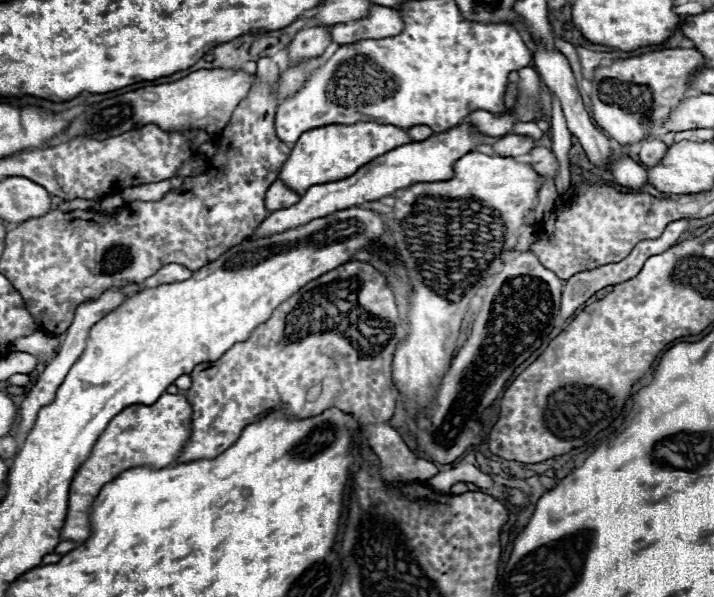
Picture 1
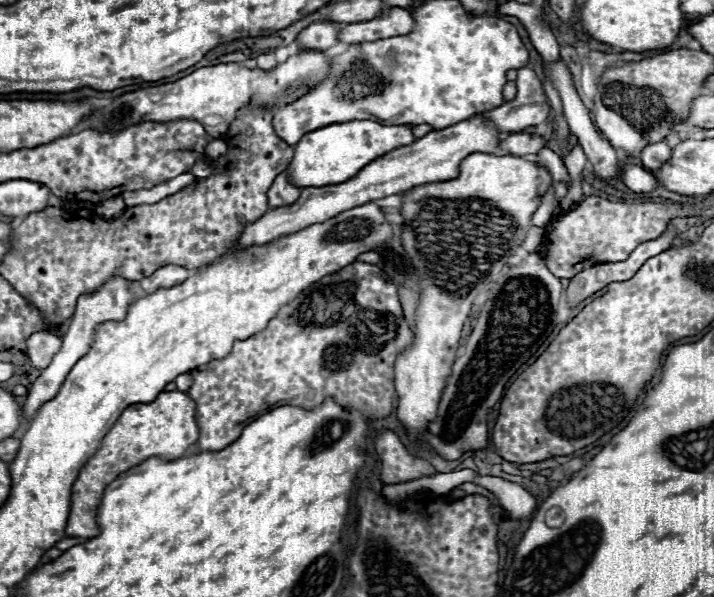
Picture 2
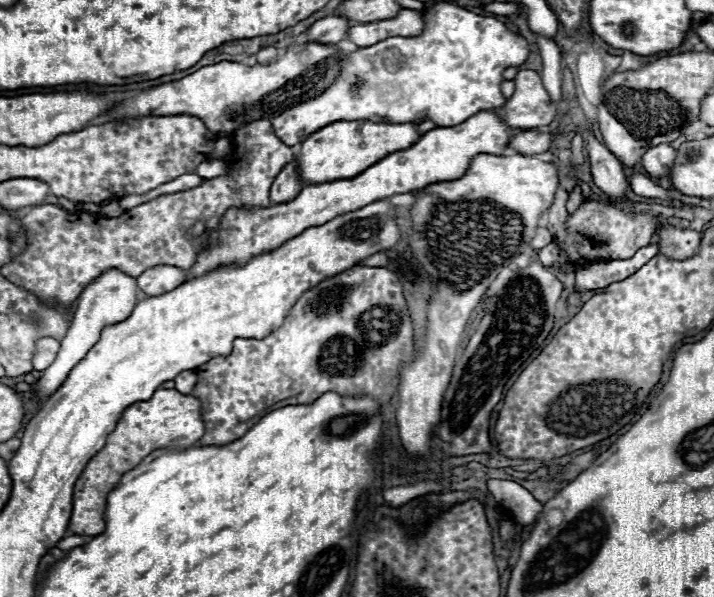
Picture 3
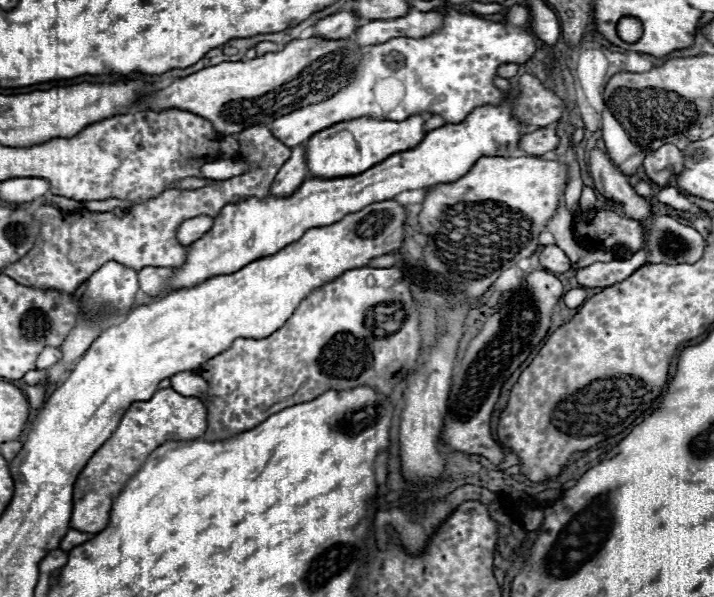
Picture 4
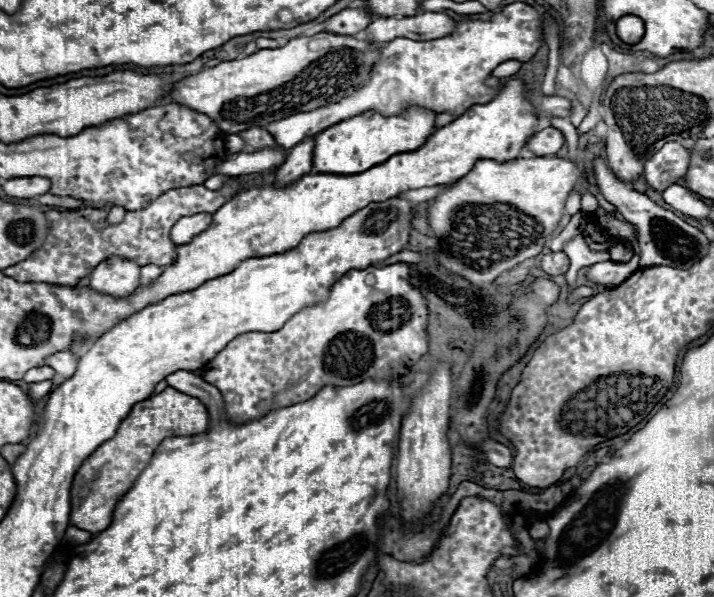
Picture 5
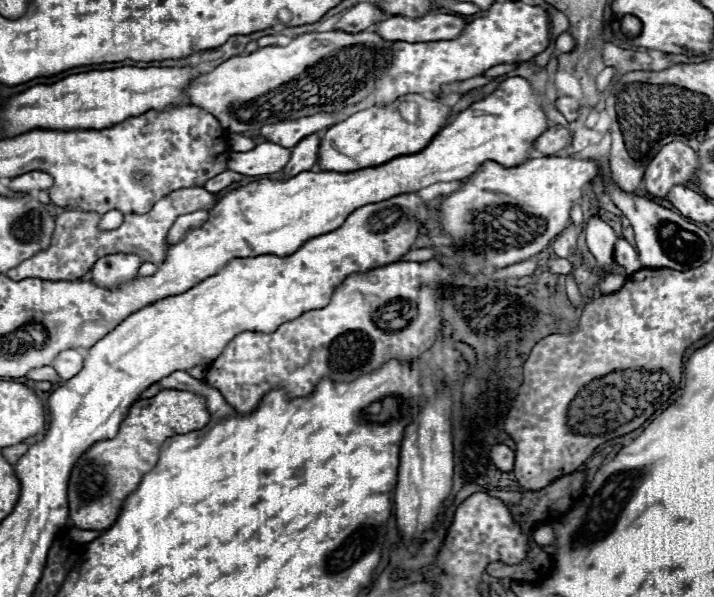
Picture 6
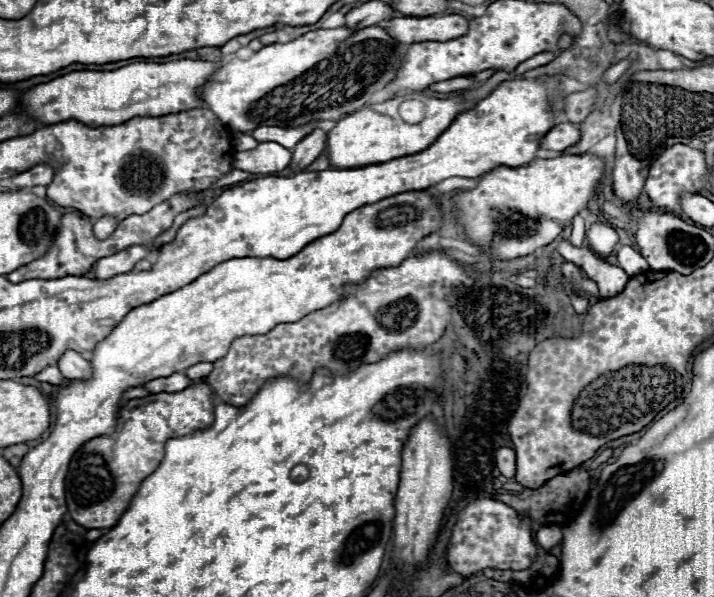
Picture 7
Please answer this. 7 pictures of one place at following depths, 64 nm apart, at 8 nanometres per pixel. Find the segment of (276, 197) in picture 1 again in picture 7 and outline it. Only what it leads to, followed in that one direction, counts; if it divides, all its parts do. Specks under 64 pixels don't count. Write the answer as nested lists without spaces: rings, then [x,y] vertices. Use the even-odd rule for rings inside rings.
[[[316,128],[314,132],[310,132],[308,136],[304,136],[296,148],[292,150],[292,162],[290,162],[290,172],[300,172],[306,170],[324,150],[324,136],[326,132],[322,132],[320,128]]]

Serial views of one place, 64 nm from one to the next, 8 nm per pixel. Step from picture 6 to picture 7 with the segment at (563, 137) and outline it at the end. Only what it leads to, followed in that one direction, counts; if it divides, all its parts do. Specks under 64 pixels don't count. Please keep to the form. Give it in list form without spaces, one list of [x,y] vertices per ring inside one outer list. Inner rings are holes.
[[[564,122],[564,124],[556,124],[540,142],[540,148],[544,150],[556,150],[556,152],[562,152],[566,150],[568,146],[576,144],[580,140],[580,130],[578,126],[570,124],[570,122]]]

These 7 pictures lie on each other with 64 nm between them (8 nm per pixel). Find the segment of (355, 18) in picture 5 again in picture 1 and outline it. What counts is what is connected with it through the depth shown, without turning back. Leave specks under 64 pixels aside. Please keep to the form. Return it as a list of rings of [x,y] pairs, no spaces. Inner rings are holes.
[[[312,26],[306,30],[300,30],[292,42],[286,46],[288,50],[288,64],[300,64],[302,60],[310,60],[316,58],[320,54],[324,54],[326,46],[330,44],[330,36],[328,36],[328,28],[324,26]]]

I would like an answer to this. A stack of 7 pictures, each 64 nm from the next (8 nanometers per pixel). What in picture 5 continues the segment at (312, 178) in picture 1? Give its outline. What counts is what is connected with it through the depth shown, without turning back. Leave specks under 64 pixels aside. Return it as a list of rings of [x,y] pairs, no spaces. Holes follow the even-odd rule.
[[[412,108],[400,116],[384,118],[378,112],[364,112],[360,116],[342,120],[318,136],[314,136],[314,154],[312,154],[312,170],[314,172],[364,172],[372,168],[372,164],[380,164],[380,160],[388,160],[396,152],[408,152],[408,148],[420,148],[424,140],[428,140],[428,132],[434,132],[436,112],[426,108]]]

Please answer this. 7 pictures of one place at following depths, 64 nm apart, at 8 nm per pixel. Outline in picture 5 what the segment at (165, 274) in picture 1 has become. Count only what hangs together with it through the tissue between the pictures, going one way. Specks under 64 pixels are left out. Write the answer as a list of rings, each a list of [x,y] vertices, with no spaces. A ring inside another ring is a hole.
[[[154,264],[144,266],[144,268],[140,270],[140,284],[142,284],[142,286],[152,284],[160,274],[162,274],[162,268],[160,268],[160,266],[154,266]]]

